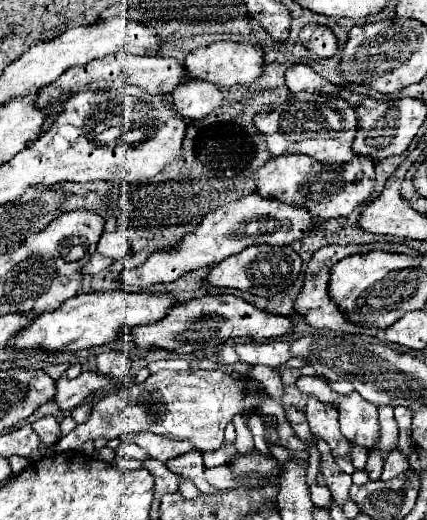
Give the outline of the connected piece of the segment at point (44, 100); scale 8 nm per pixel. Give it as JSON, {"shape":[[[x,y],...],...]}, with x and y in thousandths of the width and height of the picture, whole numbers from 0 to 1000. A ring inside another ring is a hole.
{"shape":[[[272,100],[272,104],[258,104],[258,108],[244,108],[239,115],[220,115],[220,119],[206,119],[197,127],[173,127],[173,131],[159,131],[131,158],[112,162],[108,169],[98,169],[89,177],[89,192],[84,192],[84,204],[89,208],[108,208],[108,238],[98,238],[98,254],[108,254],[108,246],[117,246],[122,238],[122,223],[136,223],[141,215],[141,200],[131,212],[112,212],[117,200],[122,200],[122,188],[141,188],[141,185],[155,185],[155,181],[183,181],[183,177],[197,177],[197,173],[215,173],[215,177],[248,177],[248,173],[262,173],[267,162],[276,165],[323,165],[351,181],[398,181],[431,150],[431,131],[417,123],[417,115],[407,112],[379,112],[379,108],[314,108],[314,104],[300,104],[300,100]]]}

